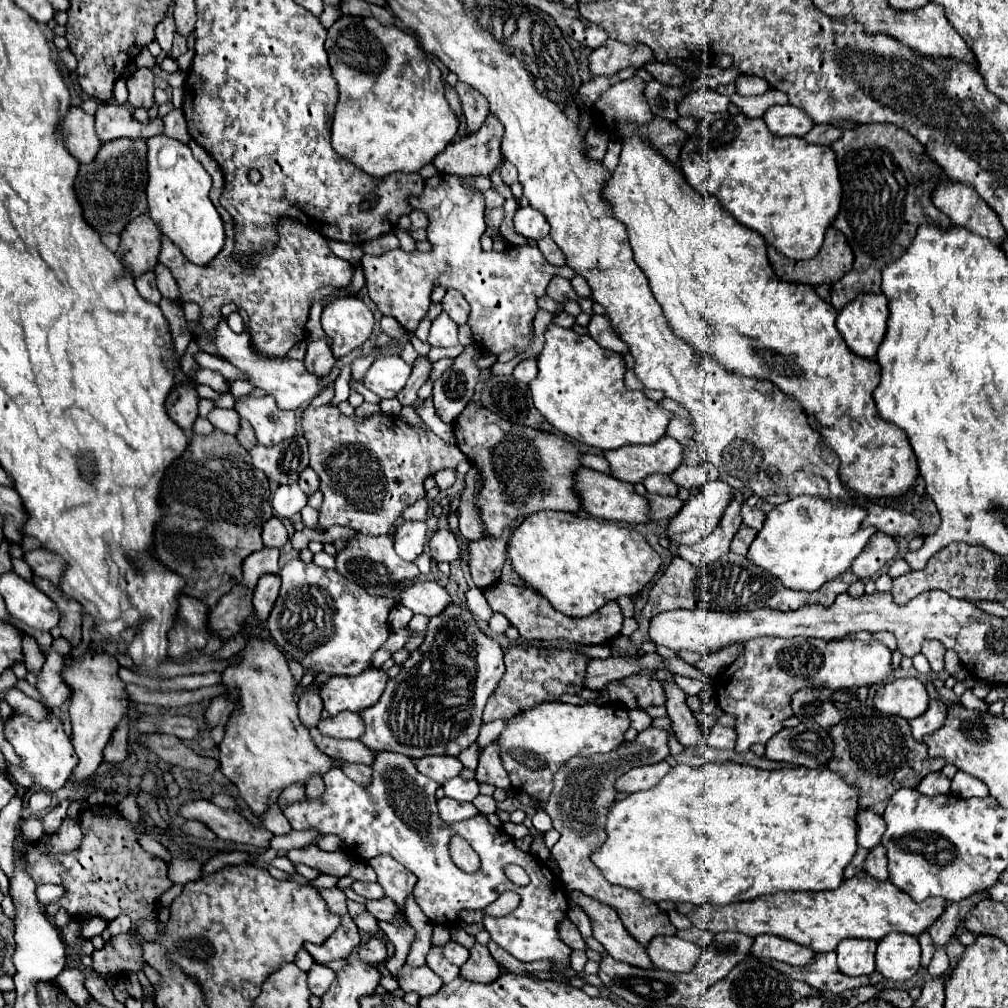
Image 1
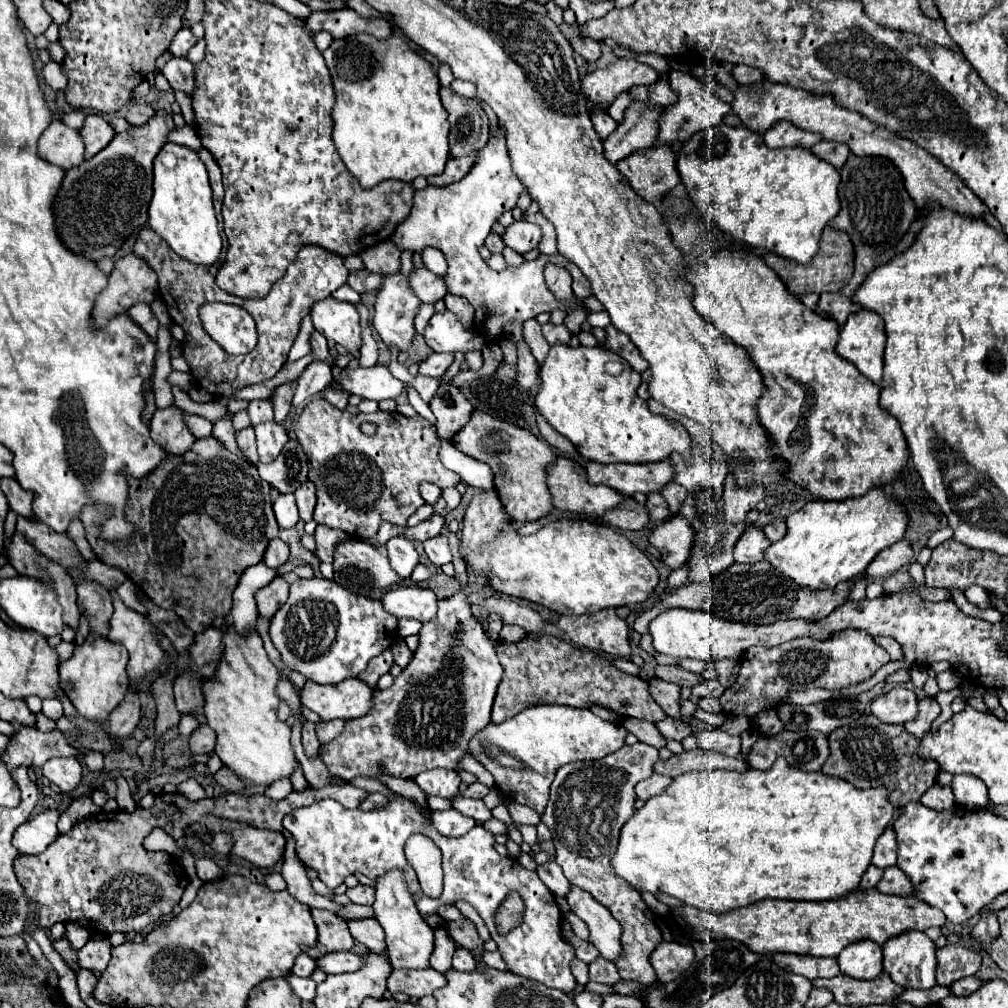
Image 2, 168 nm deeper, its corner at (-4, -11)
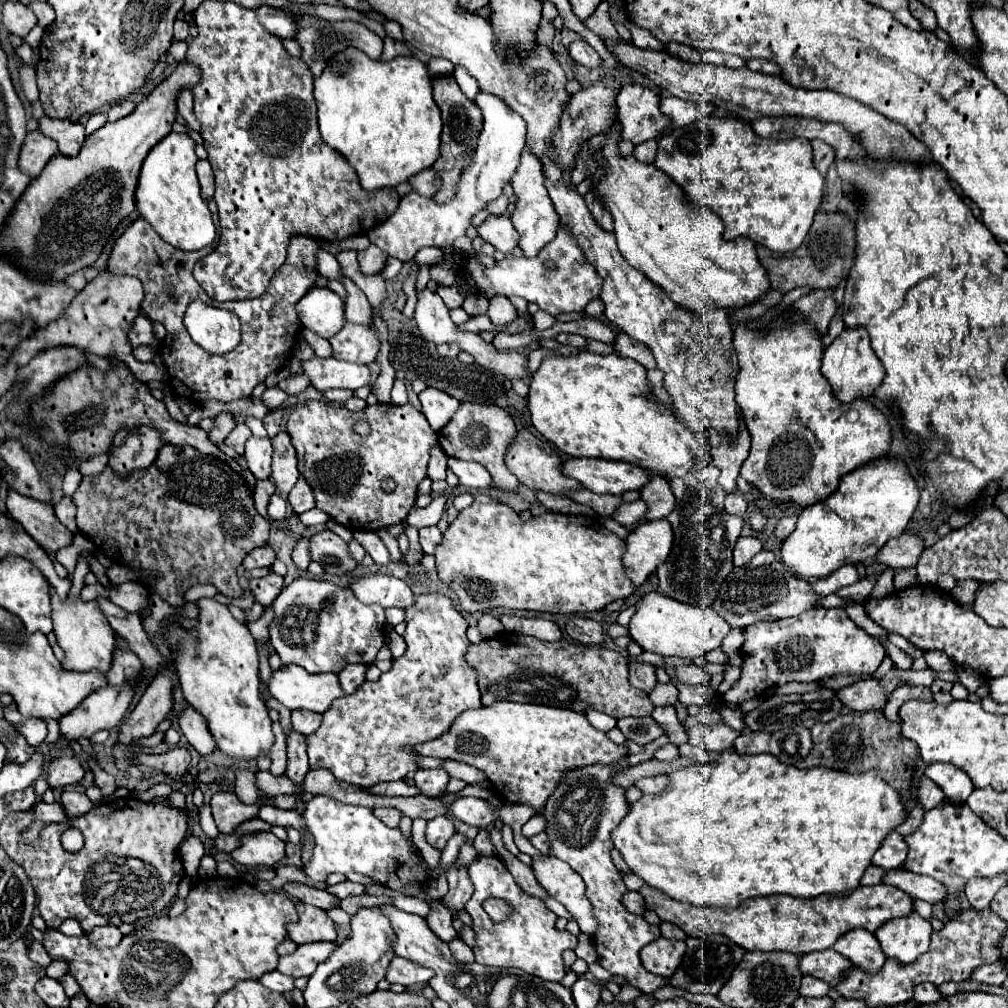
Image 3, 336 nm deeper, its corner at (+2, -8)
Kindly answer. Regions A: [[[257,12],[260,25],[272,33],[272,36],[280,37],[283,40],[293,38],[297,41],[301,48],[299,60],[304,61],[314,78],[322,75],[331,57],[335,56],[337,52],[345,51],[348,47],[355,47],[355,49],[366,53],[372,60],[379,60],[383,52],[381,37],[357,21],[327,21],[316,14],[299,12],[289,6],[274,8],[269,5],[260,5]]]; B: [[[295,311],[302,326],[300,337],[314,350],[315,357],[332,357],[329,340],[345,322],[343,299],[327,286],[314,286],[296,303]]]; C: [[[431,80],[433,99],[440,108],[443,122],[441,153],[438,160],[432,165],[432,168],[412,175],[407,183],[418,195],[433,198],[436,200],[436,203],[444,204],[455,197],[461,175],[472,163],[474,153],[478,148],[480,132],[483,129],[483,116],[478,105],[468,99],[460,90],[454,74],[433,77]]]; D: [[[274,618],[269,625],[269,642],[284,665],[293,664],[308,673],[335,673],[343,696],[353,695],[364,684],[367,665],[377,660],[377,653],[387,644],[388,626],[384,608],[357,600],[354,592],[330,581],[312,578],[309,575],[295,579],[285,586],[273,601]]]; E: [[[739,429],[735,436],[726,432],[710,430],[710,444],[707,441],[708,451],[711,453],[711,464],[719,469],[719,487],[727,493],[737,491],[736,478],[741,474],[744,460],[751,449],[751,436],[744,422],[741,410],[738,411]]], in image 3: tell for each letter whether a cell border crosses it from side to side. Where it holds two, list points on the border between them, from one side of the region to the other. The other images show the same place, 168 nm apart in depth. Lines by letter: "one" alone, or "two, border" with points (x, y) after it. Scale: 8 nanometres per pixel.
A: two, border (281, 8), (293, 18), (296, 24), (293, 37)
B: two, border (302, 327), (304, 326), (328, 340)
C: two, border (430, 168), (440, 180), (440, 186), (432, 195), (433, 197)
D: two, border (366, 666), (362, 663), (351, 663), (336, 673)
E: one

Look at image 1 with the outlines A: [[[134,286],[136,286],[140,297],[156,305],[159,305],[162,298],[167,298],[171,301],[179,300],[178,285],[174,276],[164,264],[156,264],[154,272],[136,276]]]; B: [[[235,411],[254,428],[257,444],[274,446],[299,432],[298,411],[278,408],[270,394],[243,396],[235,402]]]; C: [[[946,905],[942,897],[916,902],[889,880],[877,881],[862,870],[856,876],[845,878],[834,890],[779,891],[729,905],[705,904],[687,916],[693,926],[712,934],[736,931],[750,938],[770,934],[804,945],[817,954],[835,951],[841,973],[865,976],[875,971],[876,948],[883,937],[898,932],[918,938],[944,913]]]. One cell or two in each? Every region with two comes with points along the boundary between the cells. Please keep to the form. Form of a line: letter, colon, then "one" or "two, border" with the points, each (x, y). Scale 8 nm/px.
A: two, border (153, 272), (155, 286), (163, 297)
B: one
C: two, border (877, 942), (870, 938), (849, 937), (844, 938), (835, 947), (835, 950)

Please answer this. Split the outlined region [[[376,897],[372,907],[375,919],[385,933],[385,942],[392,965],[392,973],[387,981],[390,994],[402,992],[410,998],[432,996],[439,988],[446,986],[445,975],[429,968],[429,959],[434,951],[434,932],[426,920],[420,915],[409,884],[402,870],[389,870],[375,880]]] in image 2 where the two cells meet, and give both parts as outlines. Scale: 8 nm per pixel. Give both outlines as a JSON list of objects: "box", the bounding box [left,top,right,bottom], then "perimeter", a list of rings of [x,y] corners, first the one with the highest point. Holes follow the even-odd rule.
[{"box":[372,870,434,969],"perimeter":[[[389,870],[375,880],[376,897],[372,907],[375,919],[385,933],[389,962],[393,969],[426,969],[434,951],[434,932],[420,915],[402,870]]]},{"box":[387,969,446,998],"perimeter":[[[393,969],[387,981],[390,994],[402,992],[410,998],[423,998],[432,996],[439,988],[446,986],[445,975],[426,969]]]}]

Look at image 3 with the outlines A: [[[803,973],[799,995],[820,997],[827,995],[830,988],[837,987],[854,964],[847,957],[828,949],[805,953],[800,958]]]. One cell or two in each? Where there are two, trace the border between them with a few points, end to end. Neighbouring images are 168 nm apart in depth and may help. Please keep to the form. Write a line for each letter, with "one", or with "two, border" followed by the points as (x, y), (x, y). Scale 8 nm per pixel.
A: two, border (803, 974), (810, 973), (830, 987)

